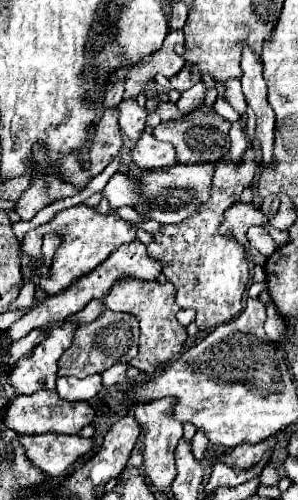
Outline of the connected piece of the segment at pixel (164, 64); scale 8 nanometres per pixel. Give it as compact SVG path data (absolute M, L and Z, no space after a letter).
M168 31L164 45L158 49L158 53L150 55L148 63L132 69L132 79L154 79L156 73L162 73L166 77L176 75L184 67L184 59L174 53L174 45L184 43L182 41L182 31Z

